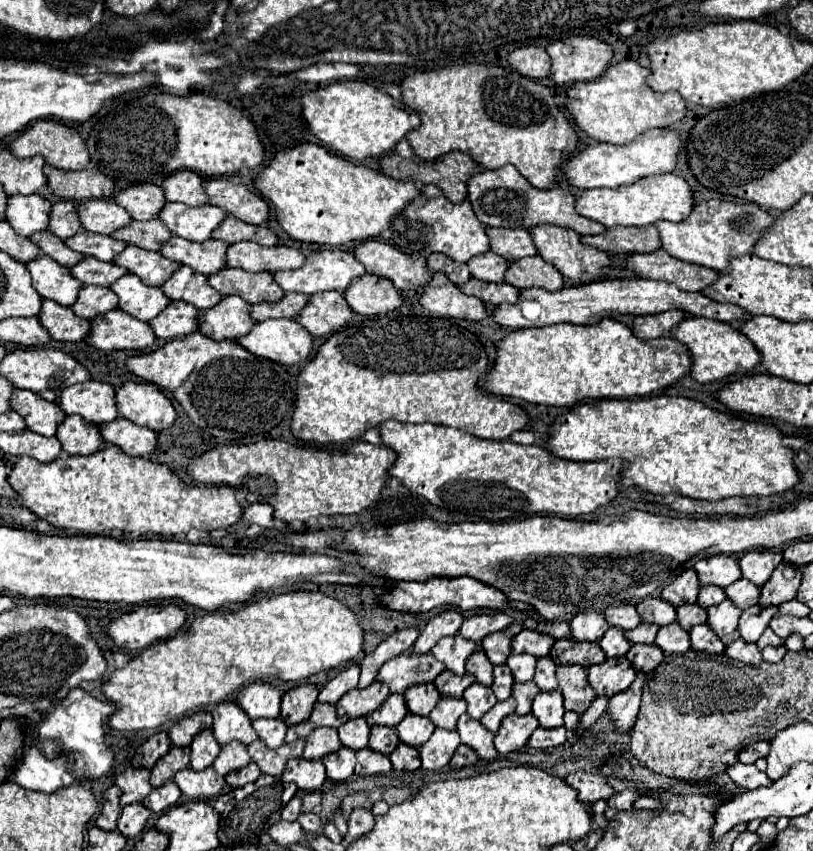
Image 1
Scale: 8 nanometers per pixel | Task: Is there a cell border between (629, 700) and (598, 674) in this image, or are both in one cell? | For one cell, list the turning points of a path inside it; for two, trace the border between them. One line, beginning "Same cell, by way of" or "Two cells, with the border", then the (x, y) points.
Two cells, with the border (609, 698), (613, 698), (617, 693), (622, 693), (625, 689), (628, 689), (629, 685), (636, 679), (638, 672)

